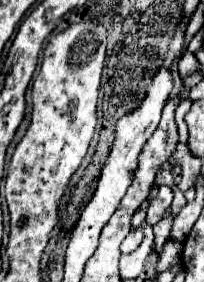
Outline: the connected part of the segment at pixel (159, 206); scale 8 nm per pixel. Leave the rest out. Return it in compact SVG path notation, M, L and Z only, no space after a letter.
M162 185L160 191L158 191L158 195L154 197L154 201L150 201L150 207L148 207L148 213L146 213L146 221L148 221L150 225L156 225L156 223L162 219L164 211L166 211L166 209L170 207L170 203L172 203L172 197L174 197L172 187Z

